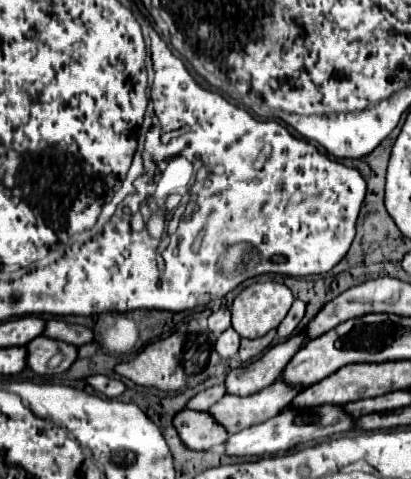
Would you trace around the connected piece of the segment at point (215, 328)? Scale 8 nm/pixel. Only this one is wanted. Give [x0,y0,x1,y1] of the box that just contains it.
[208,308,230,334]

